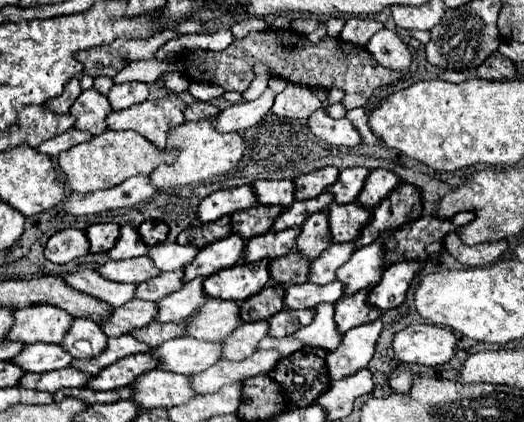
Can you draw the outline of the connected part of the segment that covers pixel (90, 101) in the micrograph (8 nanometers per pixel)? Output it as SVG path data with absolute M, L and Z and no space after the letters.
M96 89L82 91L80 97L74 101L74 105L70 107L70 113L76 119L74 129L88 131L92 135L100 135L108 129L104 119L110 111L112 111L112 107L110 107L106 95L100 95Z

